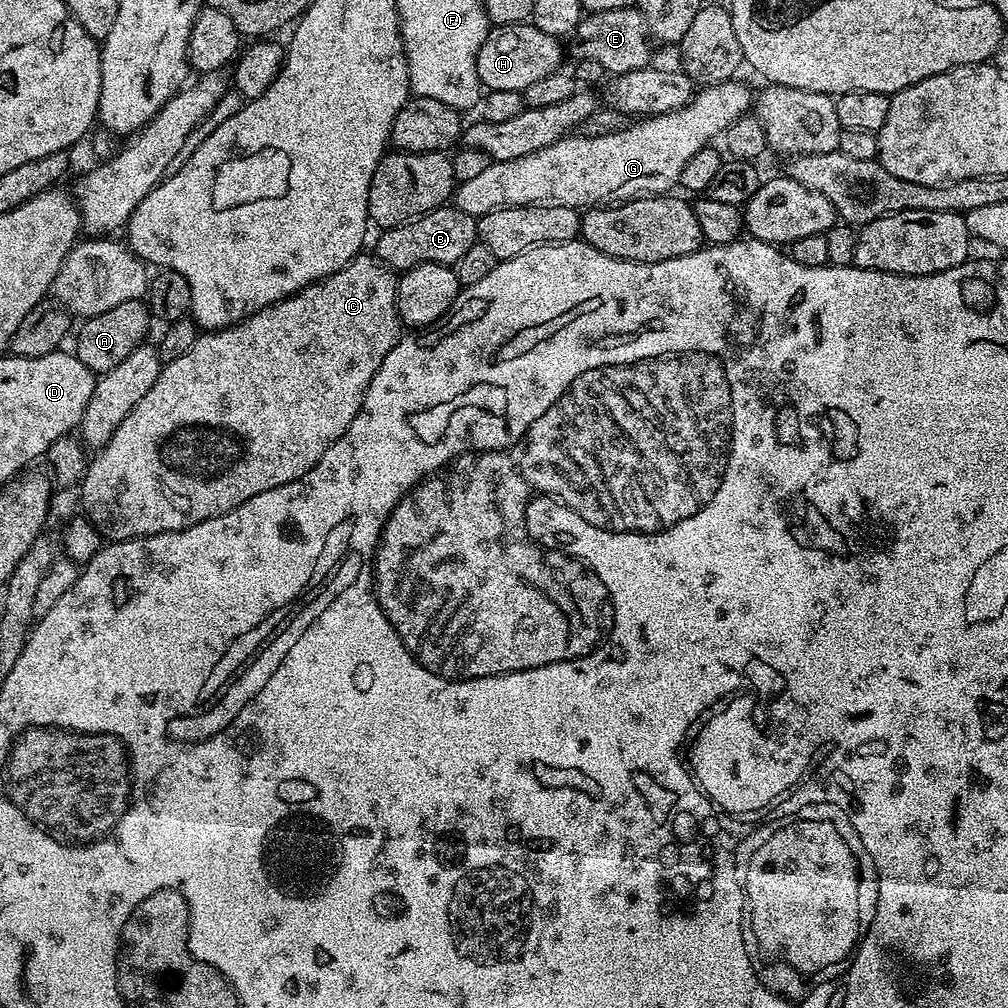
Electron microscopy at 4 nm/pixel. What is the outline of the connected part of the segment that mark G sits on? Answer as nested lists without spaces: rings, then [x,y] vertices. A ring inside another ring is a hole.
[[[733,78],[701,87],[680,109],[637,119],[620,132],[601,137],[569,134],[522,158],[494,160],[471,182],[456,185],[454,207],[479,218],[490,214],[490,210],[523,204],[553,204],[587,210],[634,200],[637,196],[671,193],[679,185],[686,162],[690,162],[698,150],[709,147],[715,136],[717,139],[753,107],[753,89],[738,81]]]

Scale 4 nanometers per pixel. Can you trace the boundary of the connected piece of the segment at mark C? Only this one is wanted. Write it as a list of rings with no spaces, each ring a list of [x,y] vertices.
[[[361,254],[355,256],[342,270],[306,286],[301,292],[279,300],[270,308],[258,310],[247,320],[231,324],[229,328],[208,330],[197,335],[194,346],[190,346],[190,350],[186,350],[182,358],[174,358],[174,362],[161,367],[158,382],[154,382],[142,402],[138,402],[138,406],[134,406],[134,410],[130,410],[130,414],[122,418],[122,426],[114,430],[114,438],[110,438],[110,442],[91,457],[78,484],[80,500],[84,503],[83,515],[88,517],[105,541],[137,540],[143,536],[177,532],[198,522],[206,522],[242,506],[242,502],[266,490],[274,490],[302,478],[302,474],[309,472],[318,458],[322,458],[322,454],[326,454],[326,450],[330,450],[330,446],[334,446],[334,442],[338,442],[338,438],[346,434],[350,422],[354,422],[364,406],[366,390],[374,374],[378,374],[378,366],[382,366],[386,354],[390,354],[392,347],[400,341],[402,325],[396,309],[396,281],[393,269],[381,264],[375,255]]]

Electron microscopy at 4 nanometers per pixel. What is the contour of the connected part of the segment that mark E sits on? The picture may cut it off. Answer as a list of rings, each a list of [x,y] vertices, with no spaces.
[[[635,7],[587,13],[572,32],[570,43],[571,55],[573,52],[576,60],[598,62],[598,66],[602,66],[608,74],[647,68],[652,60],[652,52],[648,49],[648,27],[644,25],[644,19]]]

